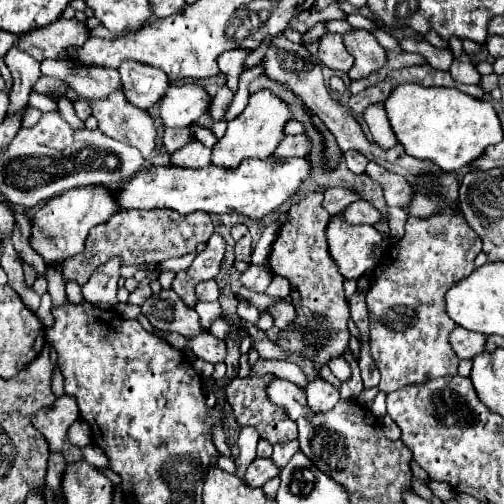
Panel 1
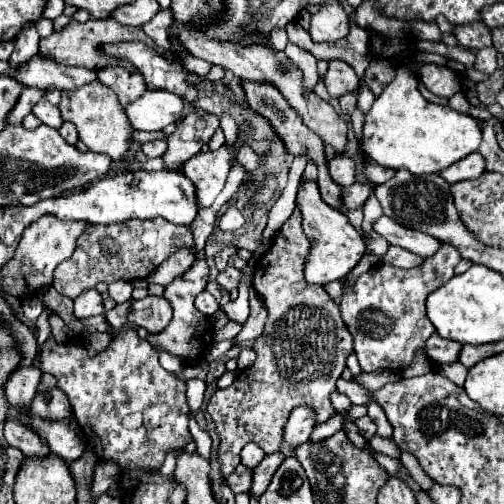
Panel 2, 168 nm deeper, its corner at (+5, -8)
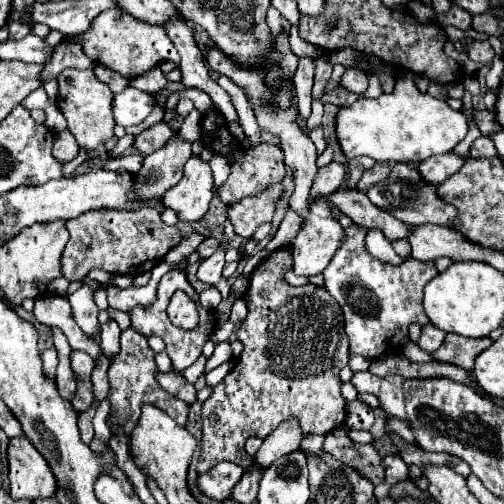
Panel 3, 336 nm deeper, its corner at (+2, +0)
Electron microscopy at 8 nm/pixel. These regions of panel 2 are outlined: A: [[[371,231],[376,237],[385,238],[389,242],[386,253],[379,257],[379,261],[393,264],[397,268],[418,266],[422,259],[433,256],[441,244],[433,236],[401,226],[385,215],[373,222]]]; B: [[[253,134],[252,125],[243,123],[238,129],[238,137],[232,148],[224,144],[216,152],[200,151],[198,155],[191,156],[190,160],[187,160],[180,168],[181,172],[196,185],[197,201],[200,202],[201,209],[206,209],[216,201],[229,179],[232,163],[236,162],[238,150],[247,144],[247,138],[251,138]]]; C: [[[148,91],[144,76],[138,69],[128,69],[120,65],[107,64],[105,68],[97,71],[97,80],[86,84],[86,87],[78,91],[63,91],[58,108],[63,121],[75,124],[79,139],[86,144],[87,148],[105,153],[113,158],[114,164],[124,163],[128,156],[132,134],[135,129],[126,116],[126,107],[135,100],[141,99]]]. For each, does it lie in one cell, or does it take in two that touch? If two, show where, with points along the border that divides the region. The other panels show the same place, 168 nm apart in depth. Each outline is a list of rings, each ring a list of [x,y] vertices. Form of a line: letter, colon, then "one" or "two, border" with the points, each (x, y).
A: two, border (389, 245), (398, 245), (423, 258)
B: one
C: two, border (97, 79), (114, 93), (117, 102), (124, 109)

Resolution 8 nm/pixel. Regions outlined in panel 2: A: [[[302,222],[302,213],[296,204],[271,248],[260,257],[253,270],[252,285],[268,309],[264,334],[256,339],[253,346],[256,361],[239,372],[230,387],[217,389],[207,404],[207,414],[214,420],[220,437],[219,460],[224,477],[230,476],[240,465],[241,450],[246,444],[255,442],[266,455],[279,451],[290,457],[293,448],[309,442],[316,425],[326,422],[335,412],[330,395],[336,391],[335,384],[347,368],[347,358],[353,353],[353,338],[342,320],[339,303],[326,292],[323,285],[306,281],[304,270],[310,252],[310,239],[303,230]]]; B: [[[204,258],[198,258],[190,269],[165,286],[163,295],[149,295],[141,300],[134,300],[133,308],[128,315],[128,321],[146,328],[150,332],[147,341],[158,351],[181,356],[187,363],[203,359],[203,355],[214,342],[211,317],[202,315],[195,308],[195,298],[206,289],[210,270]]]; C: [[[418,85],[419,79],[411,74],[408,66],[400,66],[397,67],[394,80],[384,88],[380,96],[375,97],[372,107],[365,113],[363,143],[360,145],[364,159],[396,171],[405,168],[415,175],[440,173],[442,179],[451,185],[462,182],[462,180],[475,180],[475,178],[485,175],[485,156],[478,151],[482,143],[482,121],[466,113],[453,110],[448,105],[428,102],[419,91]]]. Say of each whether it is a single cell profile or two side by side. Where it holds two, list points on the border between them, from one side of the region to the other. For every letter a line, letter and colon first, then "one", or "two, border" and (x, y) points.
A: two, border (318, 423), (315, 413), (307, 405), (295, 407), (285, 423), (279, 450)
B: two, border (163, 294), (171, 306), (171, 320), (162, 331), (157, 334), (150, 334)
C: two, border (477, 151), (469, 153), (464, 158), (459, 159), (439, 172)

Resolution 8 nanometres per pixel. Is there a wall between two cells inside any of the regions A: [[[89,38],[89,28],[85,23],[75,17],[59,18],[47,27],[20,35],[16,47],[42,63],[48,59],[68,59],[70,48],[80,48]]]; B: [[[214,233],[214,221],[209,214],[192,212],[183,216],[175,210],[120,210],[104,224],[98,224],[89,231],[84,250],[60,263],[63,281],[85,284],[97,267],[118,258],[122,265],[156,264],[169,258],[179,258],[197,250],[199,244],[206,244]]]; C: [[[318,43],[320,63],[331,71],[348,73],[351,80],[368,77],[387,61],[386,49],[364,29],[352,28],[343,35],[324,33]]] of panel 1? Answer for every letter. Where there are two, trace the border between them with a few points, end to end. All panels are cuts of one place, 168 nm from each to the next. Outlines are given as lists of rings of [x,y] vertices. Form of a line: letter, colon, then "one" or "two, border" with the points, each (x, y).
A: one
B: one
C: two, border (342, 35), (344, 47), (353, 58), (353, 63), (348, 72)

